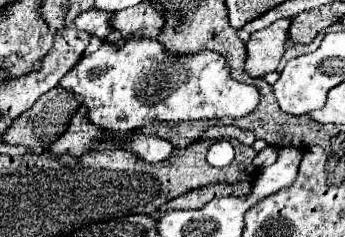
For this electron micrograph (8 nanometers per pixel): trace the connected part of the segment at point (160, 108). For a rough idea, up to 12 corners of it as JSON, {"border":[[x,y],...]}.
{"border":[[105,39],[59,85],[91,123],[237,119],[259,91],[223,55]]}

